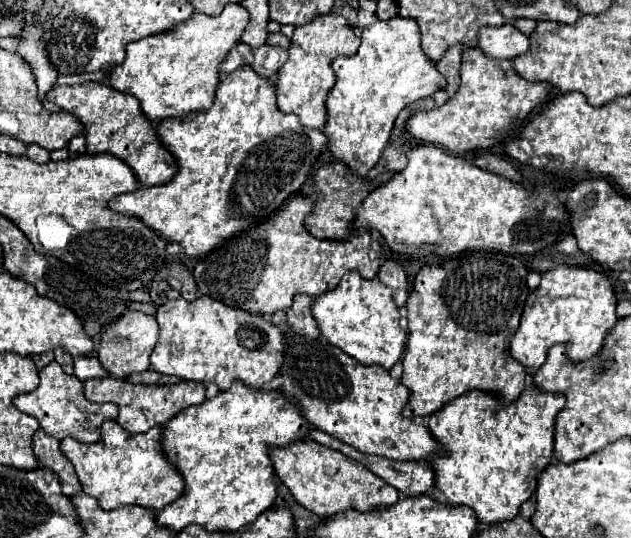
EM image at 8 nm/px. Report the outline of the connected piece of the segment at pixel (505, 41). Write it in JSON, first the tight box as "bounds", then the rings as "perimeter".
{"bounds":[478,24,530,58],"perimeter":[[[502,24],[480,30],[478,46],[492,58],[516,58],[530,50],[530,40],[516,26]]]}

